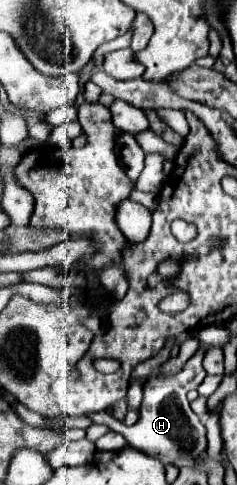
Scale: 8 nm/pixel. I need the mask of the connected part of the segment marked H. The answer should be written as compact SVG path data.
M202 345L196 351L196 355L186 361L186 365L180 369L180 373L174 373L168 377L152 375L144 383L144 397L142 397L142 403L138 409L138 421L132 427L124 427L120 421L112 419L110 415L104 415L104 413L92 413L88 417L94 423L102 423L102 425L106 423L112 431L122 433L132 447L158 457L164 465L168 465L168 463L178 465L178 467L194 465L192 459L206 449L206 441L204 441L206 429L204 429L202 421L184 421L184 397L190 389L196 389L206 377L206 371L202 369L202 359L204 359L206 349L208 347Z

